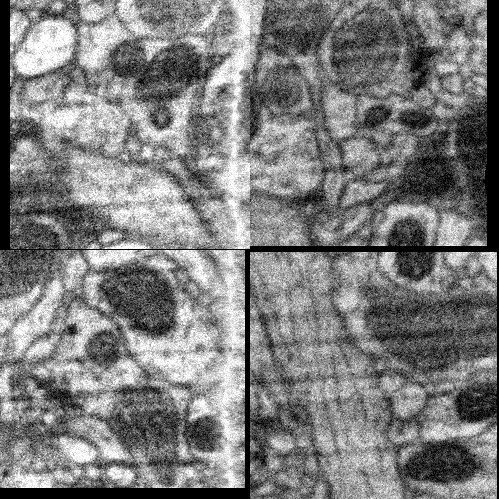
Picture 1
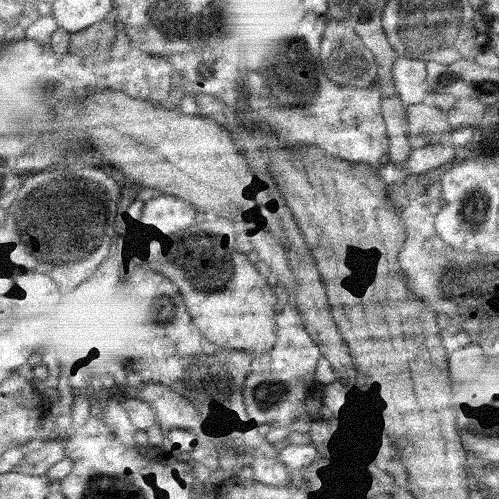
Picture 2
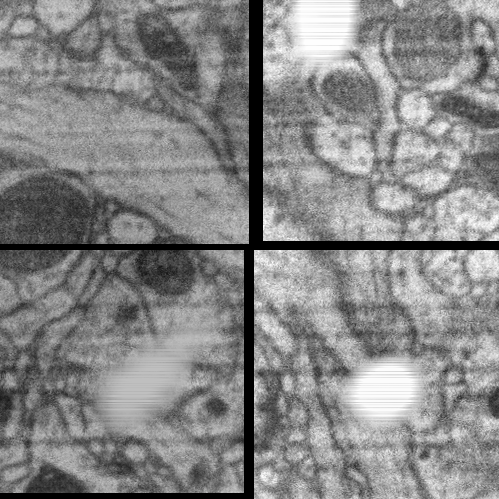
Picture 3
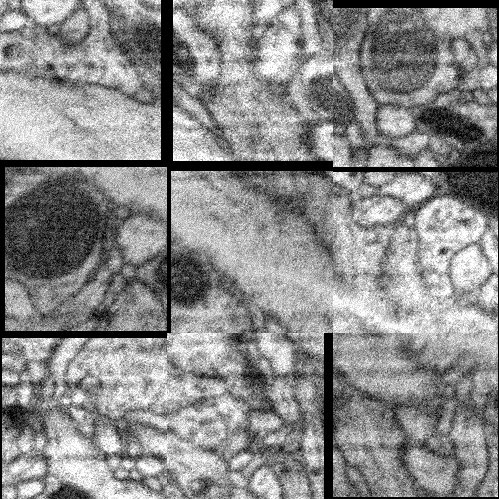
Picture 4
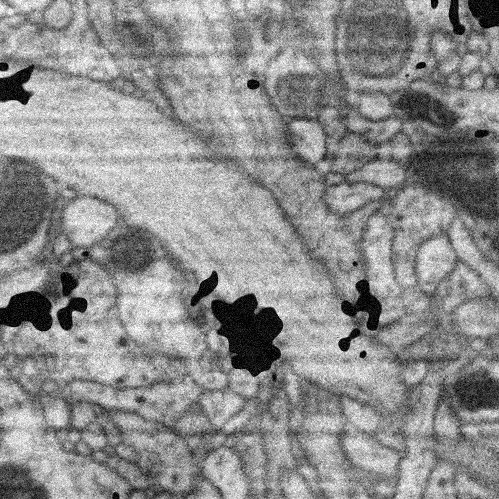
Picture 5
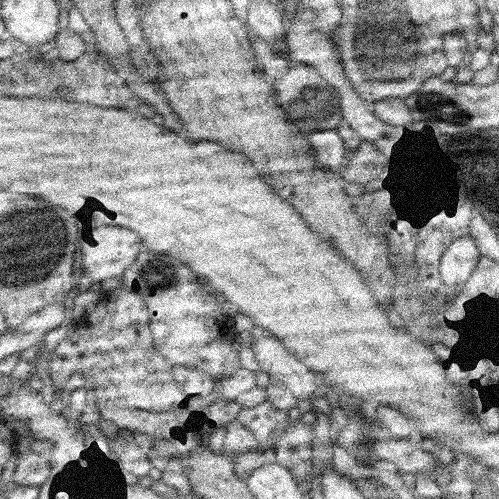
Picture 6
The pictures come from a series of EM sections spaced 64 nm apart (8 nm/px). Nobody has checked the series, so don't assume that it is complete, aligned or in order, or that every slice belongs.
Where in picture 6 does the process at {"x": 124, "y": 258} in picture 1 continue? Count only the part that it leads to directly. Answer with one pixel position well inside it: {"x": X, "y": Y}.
{"x": 109, "y": 252}

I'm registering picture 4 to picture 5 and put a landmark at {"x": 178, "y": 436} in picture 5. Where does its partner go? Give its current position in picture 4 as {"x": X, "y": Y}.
{"x": 221, "y": 455}

